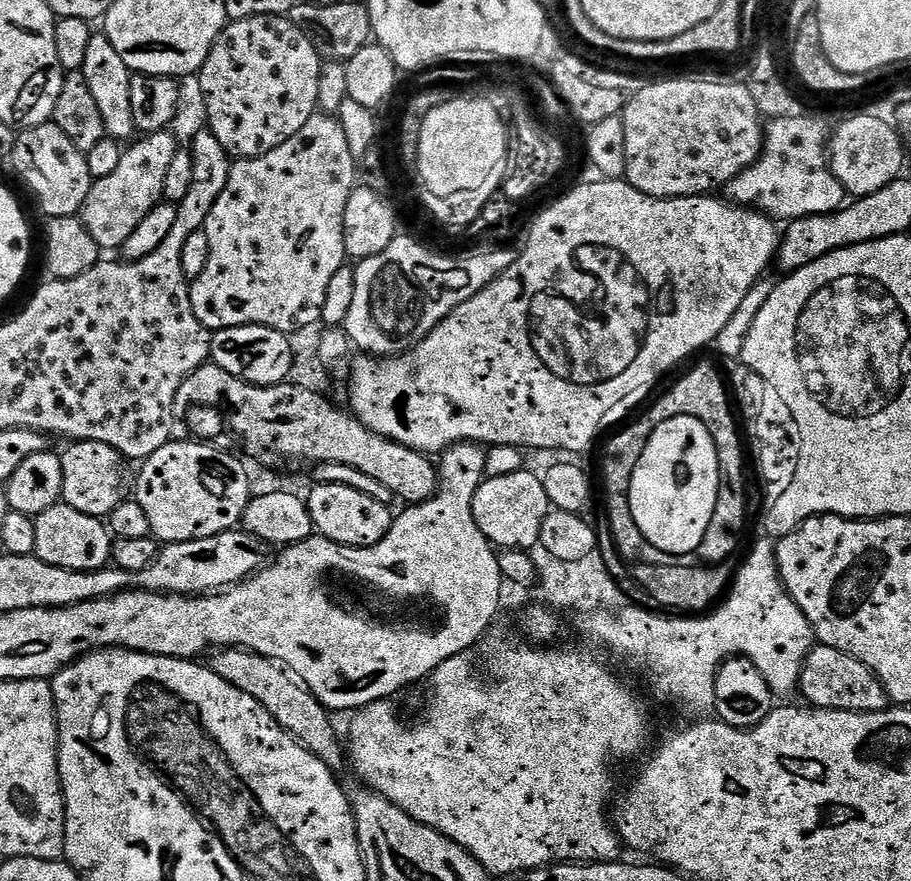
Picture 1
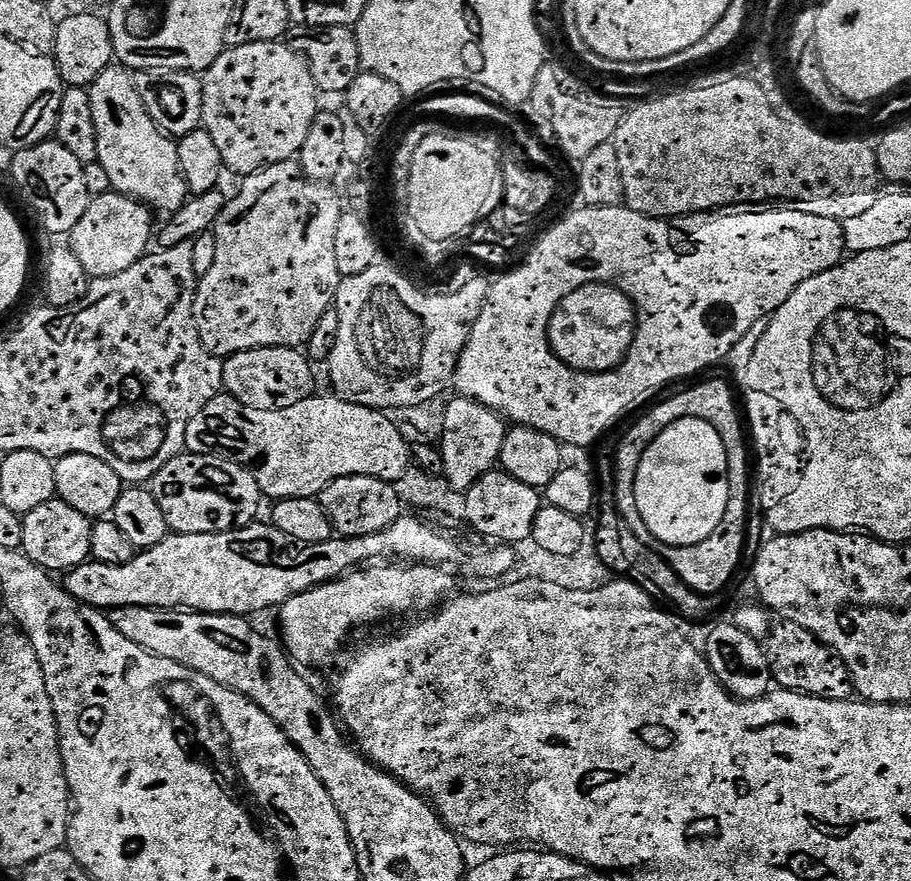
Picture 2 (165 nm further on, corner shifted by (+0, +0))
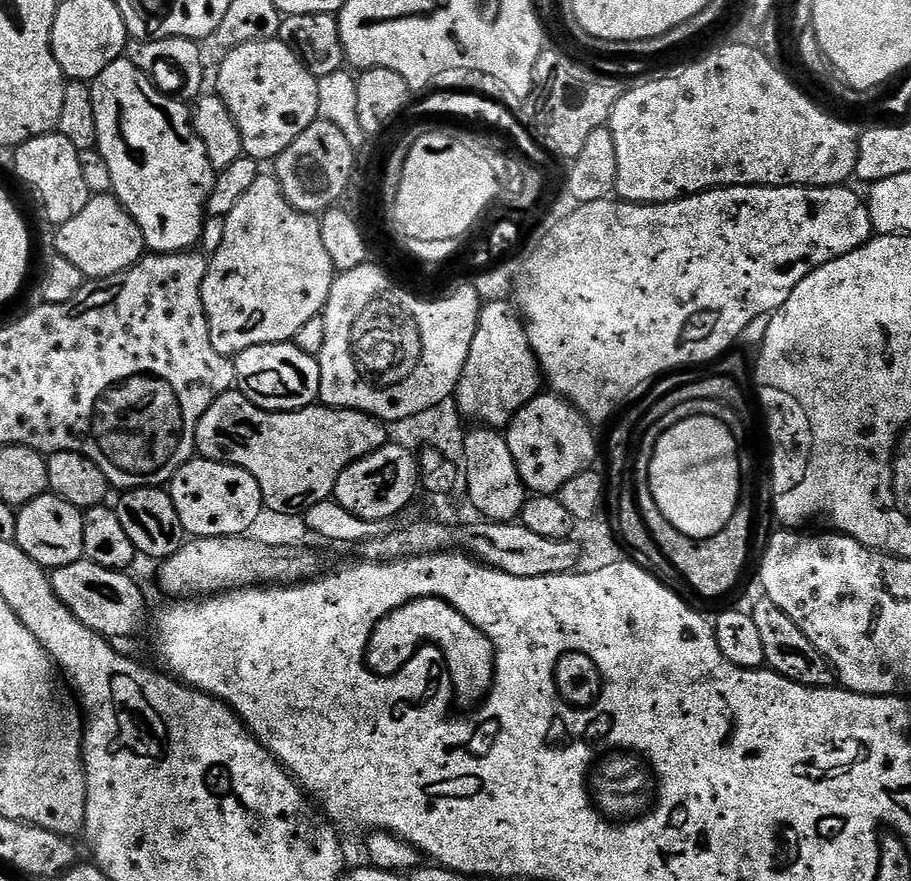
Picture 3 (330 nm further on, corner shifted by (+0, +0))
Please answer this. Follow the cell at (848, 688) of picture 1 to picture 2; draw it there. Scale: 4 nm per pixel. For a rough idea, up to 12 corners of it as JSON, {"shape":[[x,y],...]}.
{"shape":[[792,620],[771,629],[766,651],[781,689],[851,700],[844,659]]}

